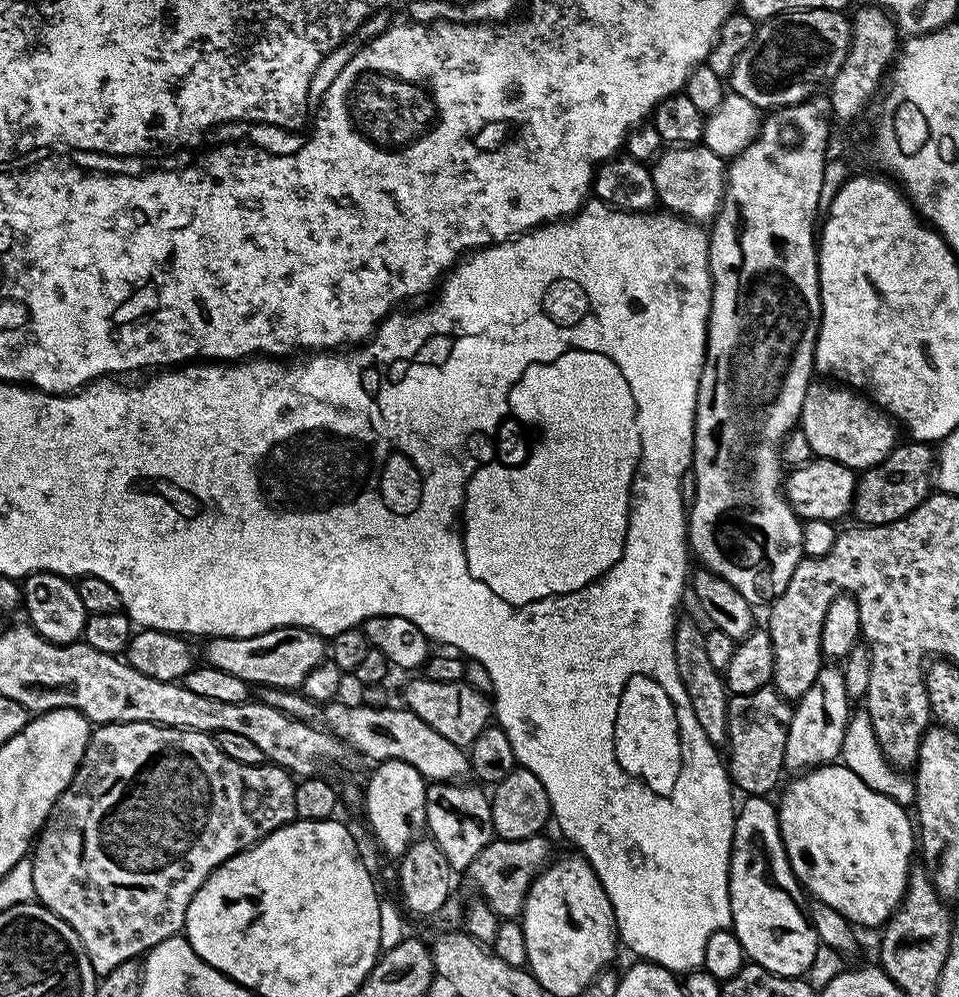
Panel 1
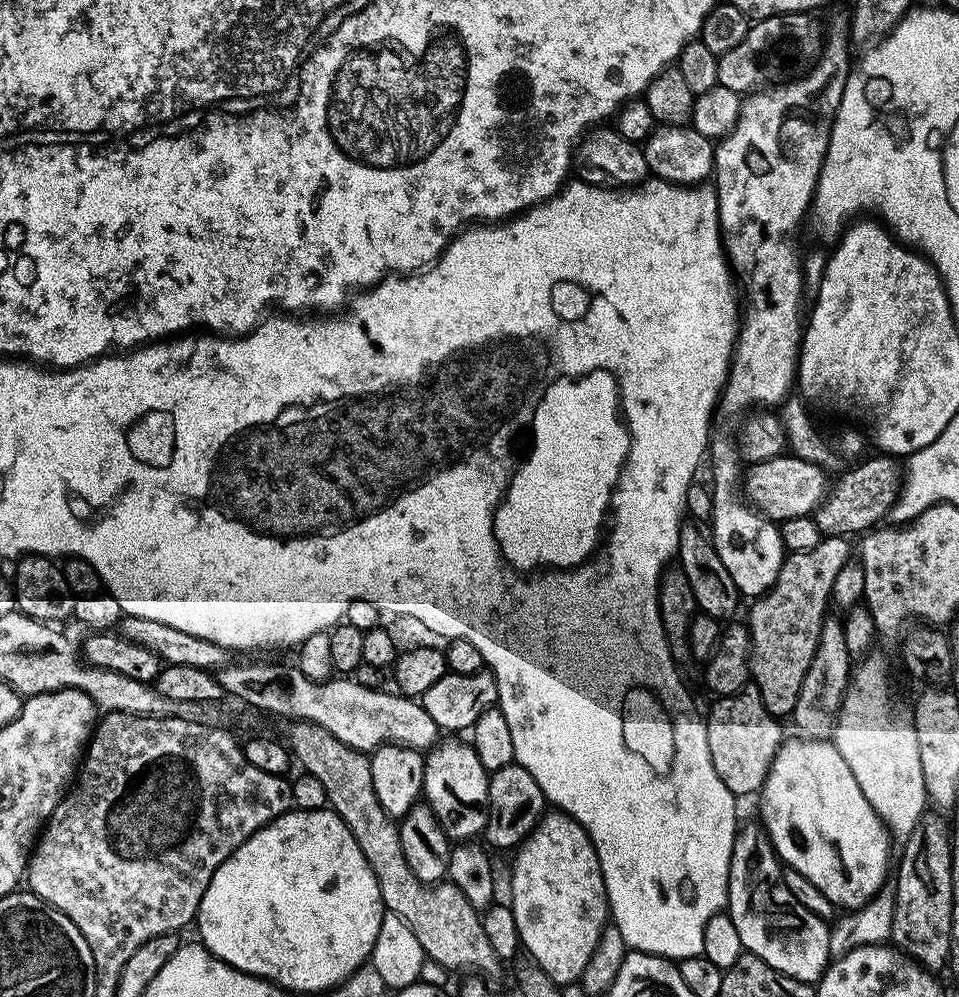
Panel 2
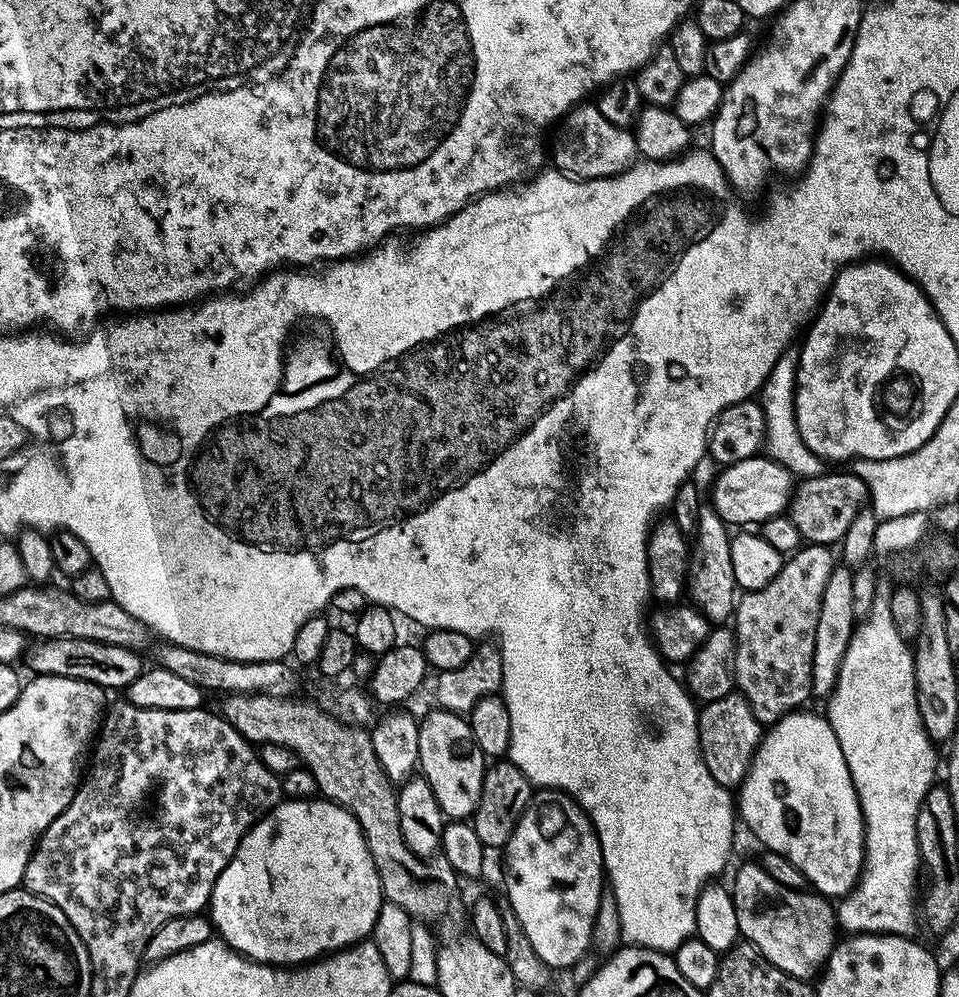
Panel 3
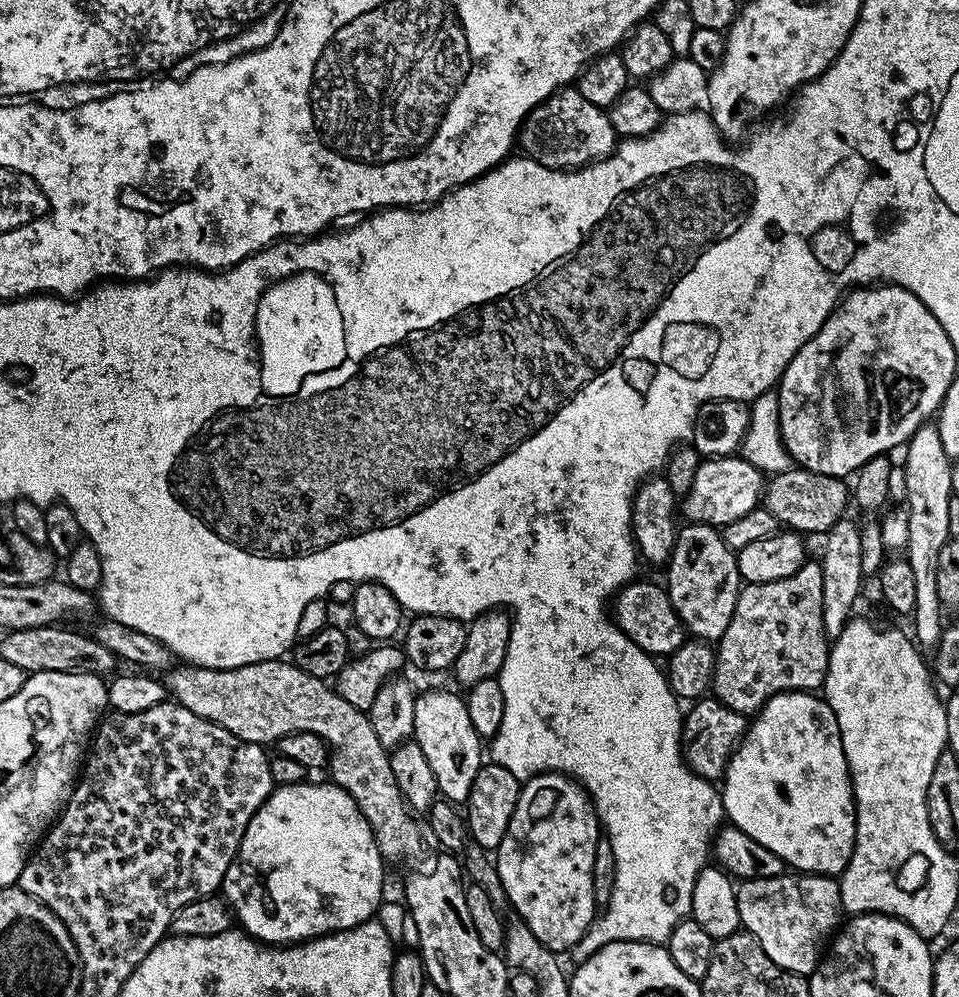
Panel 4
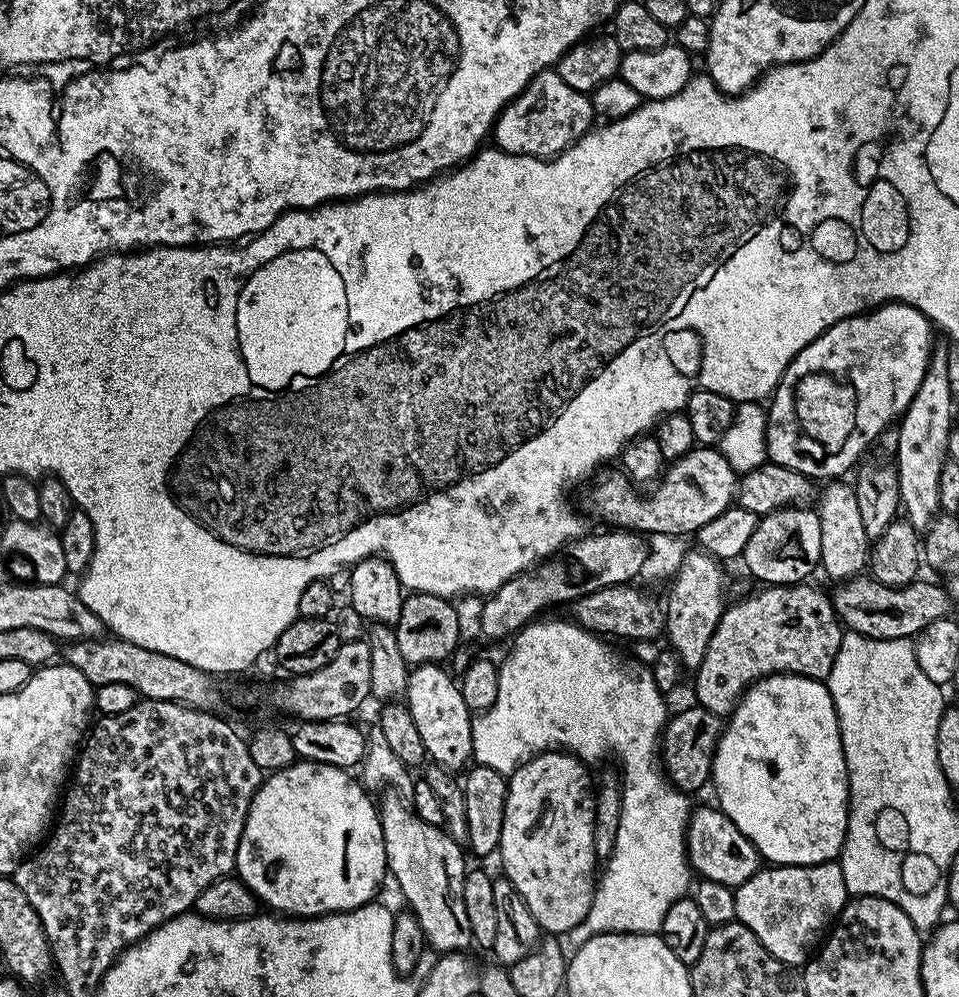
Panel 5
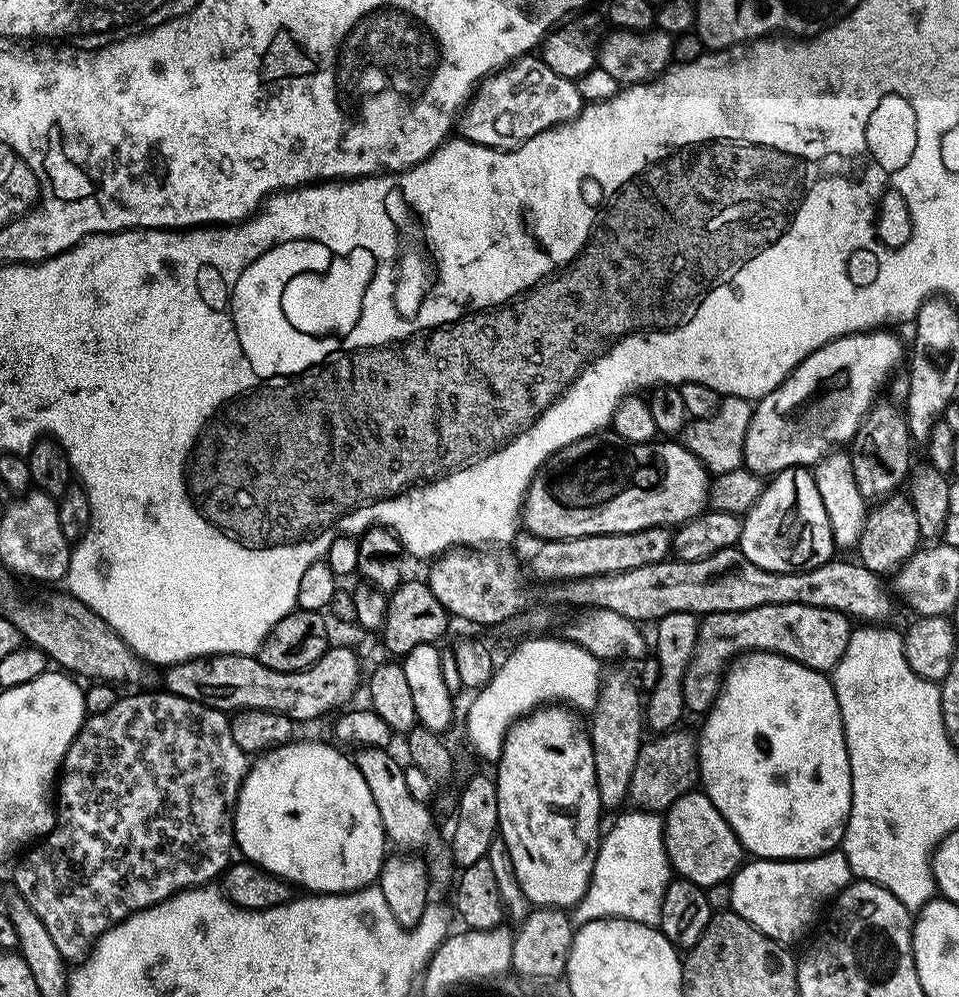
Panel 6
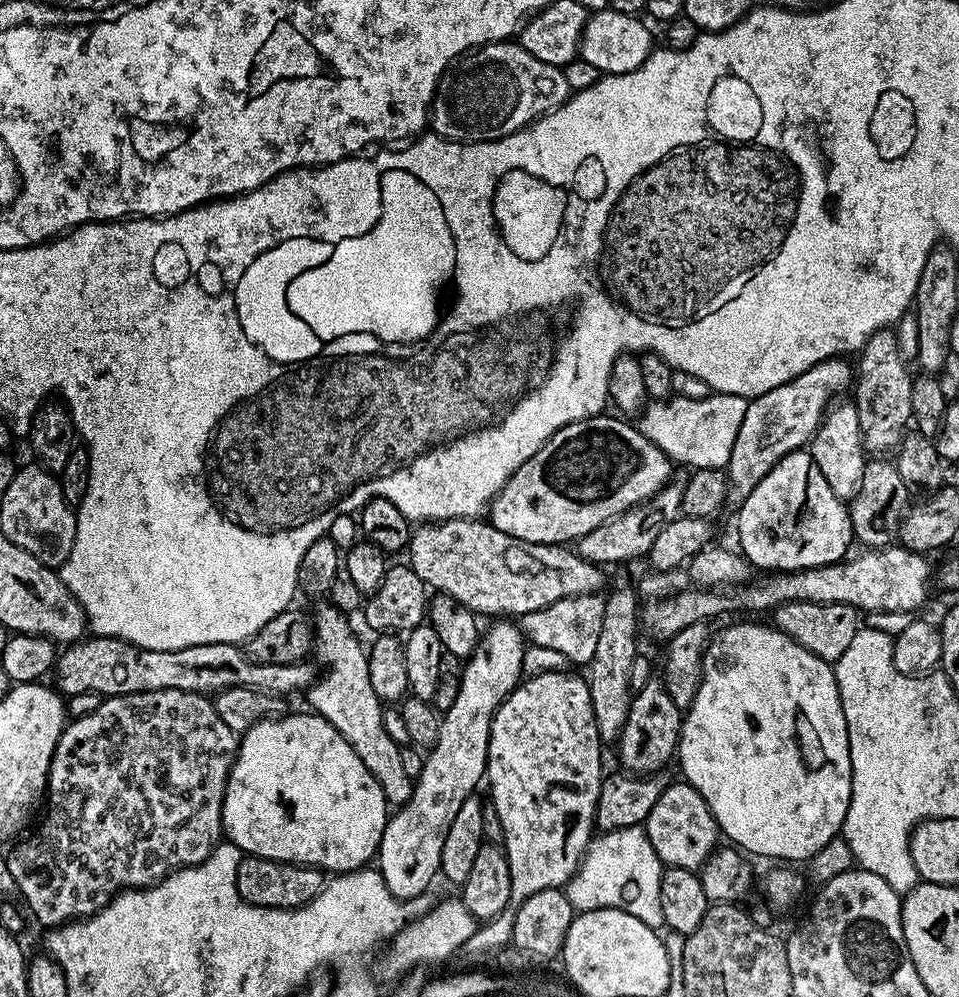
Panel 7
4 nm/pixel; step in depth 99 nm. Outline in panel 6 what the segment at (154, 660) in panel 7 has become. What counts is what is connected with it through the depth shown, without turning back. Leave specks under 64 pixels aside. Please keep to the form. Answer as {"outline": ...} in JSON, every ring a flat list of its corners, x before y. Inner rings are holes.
{"outline":[[330,646,326,650,326,654,322,654,322,658,318,658,318,662,314,662,310,665,306,670,298,670,297,672,283,672,282,670,270,670,266,666,262,666,262,662,257,660,255,655,251,656,239,656,236,652,234,654,222,654,221,656,202,656,199,660,184,660,180,664,171,665,167,669,168,672,164,676,164,684,163,687,167,689,167,691,173,692,174,694,178,694,182,698,190,698,191,700,196,700,200,704,205,704,206,706,210,706,211,708,217,708,219,712,223,712,225,714,235,714,238,712,243,712,245,708,249,708,250,710,270,710,271,712,277,712,278,714,286,714,286,718,290,718,291,720,297,722,303,722,303,720,316,720,319,716,324,716,327,712,332,712,335,708,337,710,343,709,345,706,351,705,352,703,352,695,356,692,356,687,361,687,362,684,362,676,360,680,360,660,356,657,356,652,352,648,336,648,336,646]]}

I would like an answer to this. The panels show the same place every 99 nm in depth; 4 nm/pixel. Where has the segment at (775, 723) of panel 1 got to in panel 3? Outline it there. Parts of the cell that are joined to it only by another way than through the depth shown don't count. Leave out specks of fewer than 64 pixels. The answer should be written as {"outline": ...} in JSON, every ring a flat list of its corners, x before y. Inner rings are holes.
{"outline":[[734,690,726,698,714,698,714,702,703,705,699,709,700,753,704,756,706,766,710,770,714,782,729,790,739,789,746,778,749,766,760,744,762,725,754,718,754,710,750,710,750,702]]}

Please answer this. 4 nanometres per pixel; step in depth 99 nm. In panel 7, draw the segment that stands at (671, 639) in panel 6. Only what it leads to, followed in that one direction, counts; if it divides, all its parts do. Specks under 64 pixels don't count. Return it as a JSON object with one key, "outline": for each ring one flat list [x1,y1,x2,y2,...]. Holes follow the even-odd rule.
{"outline":[[659,679,649,680,642,690,631,697,629,713,621,728,618,739,620,760,627,771,632,774,656,774,668,763,673,763,680,742,680,725,682,709,674,706,670,694,666,694,663,683]]}

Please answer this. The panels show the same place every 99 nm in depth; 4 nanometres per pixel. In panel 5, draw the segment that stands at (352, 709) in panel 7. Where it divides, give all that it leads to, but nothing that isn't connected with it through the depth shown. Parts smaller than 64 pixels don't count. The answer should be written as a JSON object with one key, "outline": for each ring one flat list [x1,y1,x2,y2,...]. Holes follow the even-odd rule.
{"outline":[[388,790,378,800,380,825,382,826,382,838,386,846,386,858,388,859,388,872,396,879,400,892,412,915,418,918,418,922,424,931,424,939,429,949,437,948,437,953,464,952,473,947,470,934,470,922,466,918,466,905,462,899,462,882,466,871,464,864,465,849,454,842,448,836,443,827,427,824,422,818,416,816,399,791]]}

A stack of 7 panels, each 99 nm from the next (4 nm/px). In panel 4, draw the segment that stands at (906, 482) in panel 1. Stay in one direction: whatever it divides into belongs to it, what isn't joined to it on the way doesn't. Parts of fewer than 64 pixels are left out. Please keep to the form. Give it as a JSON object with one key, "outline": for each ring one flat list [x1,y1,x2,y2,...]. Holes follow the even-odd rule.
{"outline":[[791,466,767,481,762,504,785,529,826,534,839,520,845,519,847,512,844,511,848,506,850,508,850,488,844,484,847,483,839,476,827,476,811,472,809,468]]}

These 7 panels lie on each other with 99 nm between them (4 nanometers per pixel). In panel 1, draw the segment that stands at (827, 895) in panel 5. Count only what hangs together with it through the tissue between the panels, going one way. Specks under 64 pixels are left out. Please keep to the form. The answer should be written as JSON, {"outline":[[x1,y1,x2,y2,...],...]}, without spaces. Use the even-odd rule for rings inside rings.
{"outline":[[744,796,741,801,728,867,731,931,742,942,744,955,751,963,779,976,803,977,822,945,808,917,805,889,792,872,780,837,780,813,768,796]]}

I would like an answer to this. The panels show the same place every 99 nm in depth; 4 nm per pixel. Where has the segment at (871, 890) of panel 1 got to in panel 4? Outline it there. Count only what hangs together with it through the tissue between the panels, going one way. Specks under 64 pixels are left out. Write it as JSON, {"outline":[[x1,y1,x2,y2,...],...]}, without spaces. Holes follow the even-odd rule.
{"outline":[[780,692,776,696,771,696,747,725,743,740,730,758,722,781,722,799,724,815,730,821,731,827,750,834,750,838,766,846,766,850,774,850,774,854,778,854,778,858,782,858,789,869,799,870,804,874,839,877,840,873,846,870,848,865,846,857,856,841,856,801,852,795,852,778,848,775,846,754,842,750,842,734,838,730,838,718,834,718,834,710,827,700,810,692]]}

